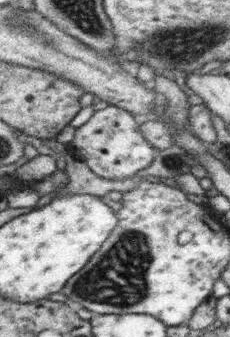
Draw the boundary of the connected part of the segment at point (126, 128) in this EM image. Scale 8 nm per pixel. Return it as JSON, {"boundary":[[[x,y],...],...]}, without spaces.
{"boundary":[[[109,104],[95,111],[87,122],[75,129],[73,139],[67,144],[66,150],[83,162],[95,176],[105,180],[129,178],[135,172],[147,169],[151,166],[157,151],[145,140],[143,131],[132,114]]]}

